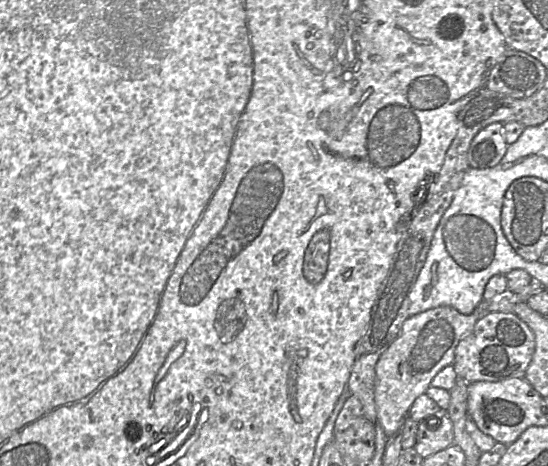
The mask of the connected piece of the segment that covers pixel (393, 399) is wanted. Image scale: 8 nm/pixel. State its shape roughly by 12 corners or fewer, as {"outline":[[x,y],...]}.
{"outline":[[506,290],[468,315],[409,316],[375,366],[377,424],[401,430],[480,318],[514,313]]}

